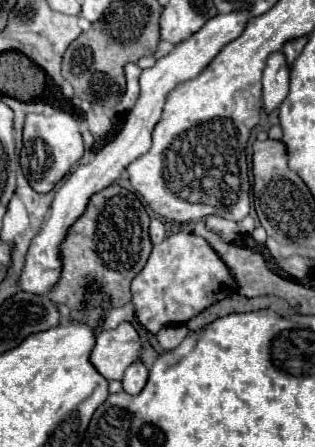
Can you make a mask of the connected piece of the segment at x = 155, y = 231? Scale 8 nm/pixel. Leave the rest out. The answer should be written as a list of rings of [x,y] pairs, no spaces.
[[[152,218],[150,222],[150,240],[152,244],[160,244],[164,240],[164,224],[160,218]]]

